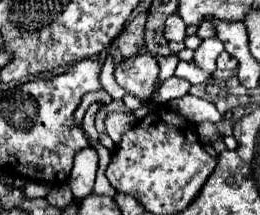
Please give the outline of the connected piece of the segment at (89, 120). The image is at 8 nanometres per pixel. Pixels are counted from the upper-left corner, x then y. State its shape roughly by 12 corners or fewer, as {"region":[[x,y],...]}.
{"region":[[94,102],[83,116],[83,130],[93,140],[99,138],[95,130],[95,114],[103,104]]}

